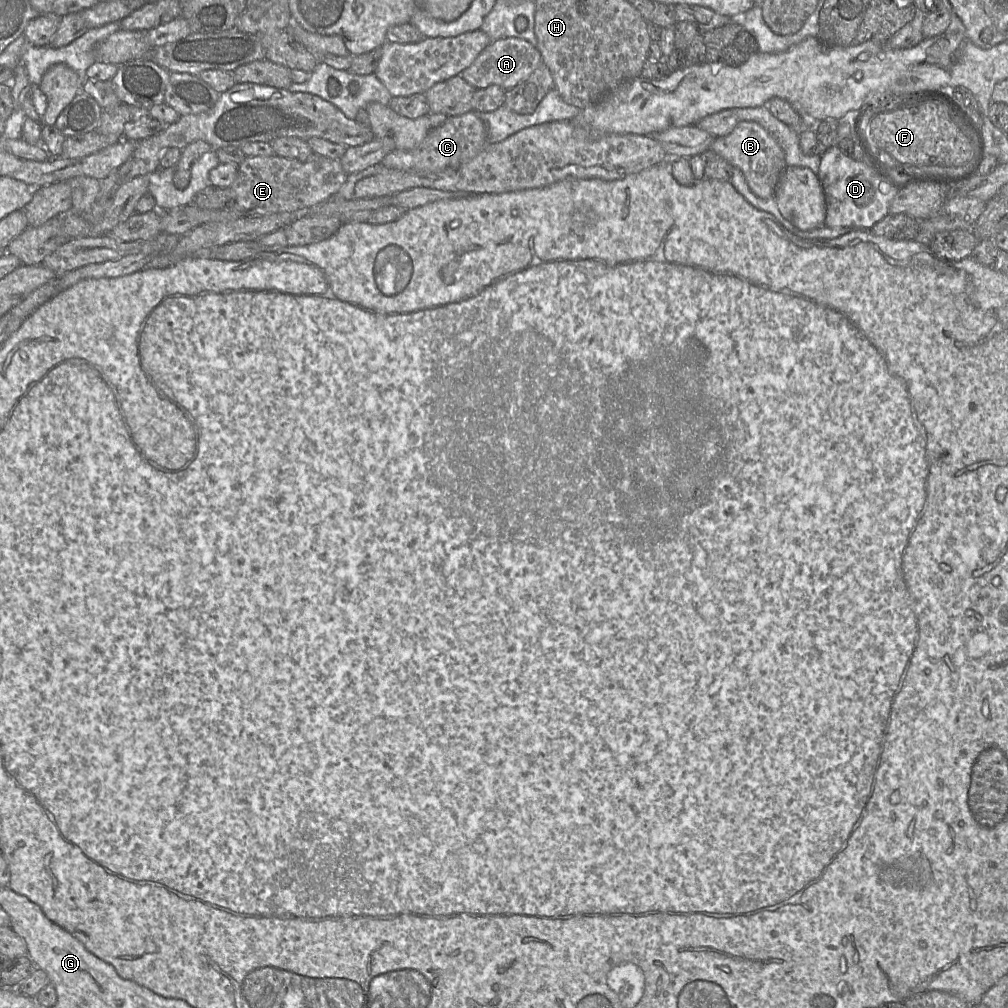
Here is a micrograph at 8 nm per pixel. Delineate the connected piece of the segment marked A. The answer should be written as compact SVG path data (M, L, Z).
M511 37L492 41L459 76L476 89L497 85L507 91L526 80L541 63L541 54L535 46Z

